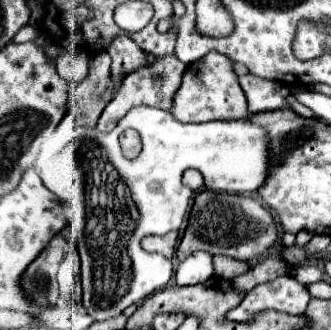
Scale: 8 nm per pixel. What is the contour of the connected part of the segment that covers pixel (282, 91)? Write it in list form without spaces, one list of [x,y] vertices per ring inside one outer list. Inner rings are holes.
[[[246,74],[246,76],[240,76],[240,86],[246,94],[250,114],[290,108],[288,104],[290,90],[286,84],[278,84],[274,80],[262,80],[254,74]]]

